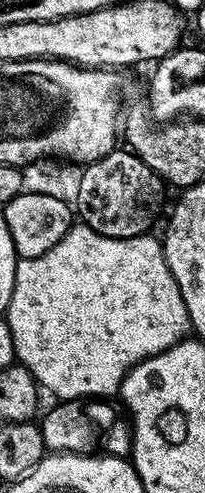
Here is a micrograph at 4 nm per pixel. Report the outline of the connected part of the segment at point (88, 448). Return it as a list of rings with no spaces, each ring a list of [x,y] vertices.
[[[72,398],[70,400],[59,400],[55,407],[44,416],[43,422],[38,423],[41,436],[45,440],[47,450],[57,454],[97,454],[108,446],[110,453],[116,458],[127,458],[131,453],[131,439],[133,427],[131,419],[126,413],[121,412],[120,407],[114,406],[114,401],[100,400],[98,398]]]

